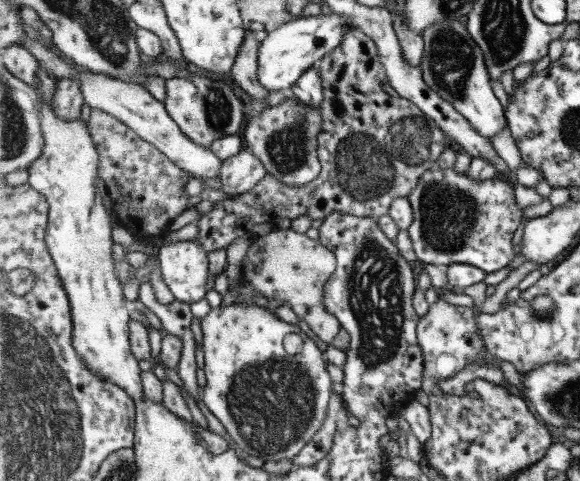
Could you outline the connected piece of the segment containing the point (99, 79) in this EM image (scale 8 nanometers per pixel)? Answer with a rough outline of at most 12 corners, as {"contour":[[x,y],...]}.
{"contour":[[42,40],[20,44],[52,76],[80,82],[101,108],[193,177],[219,179],[224,161],[192,142],[143,86],[77,72]]}

